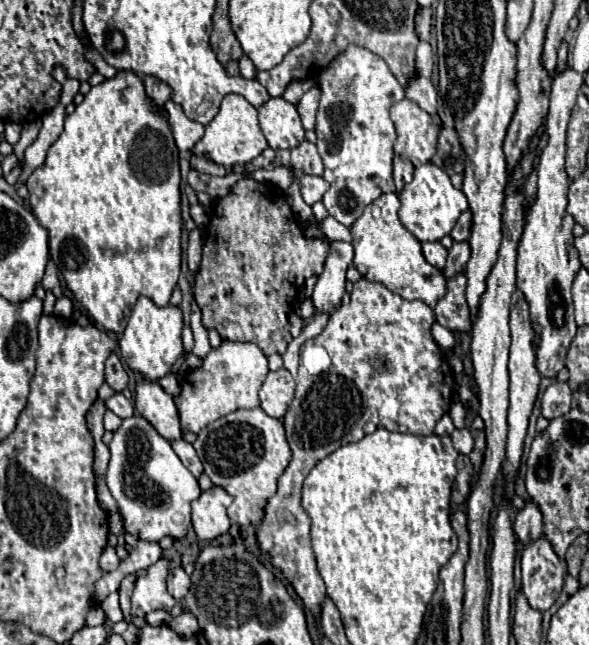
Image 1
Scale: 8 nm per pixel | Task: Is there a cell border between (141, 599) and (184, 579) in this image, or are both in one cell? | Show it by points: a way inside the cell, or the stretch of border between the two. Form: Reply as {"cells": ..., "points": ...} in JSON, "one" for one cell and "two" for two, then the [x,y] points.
{"cells":"two","points":[[170,569],[166,578],[167,589],[168,592],[178,602]]}

